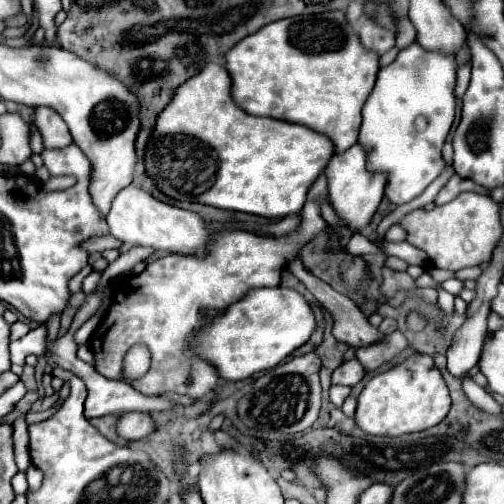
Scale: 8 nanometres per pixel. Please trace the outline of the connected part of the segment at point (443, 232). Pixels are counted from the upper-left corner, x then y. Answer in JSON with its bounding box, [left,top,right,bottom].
[399,192,503,272]

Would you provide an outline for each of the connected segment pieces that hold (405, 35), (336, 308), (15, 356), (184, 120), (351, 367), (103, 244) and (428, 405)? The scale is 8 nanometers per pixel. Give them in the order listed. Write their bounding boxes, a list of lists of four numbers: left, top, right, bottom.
[[395,18,415,50],[289,258,383,348],[9,326,47,364],[145,64,333,218],[331,360,365,386],[81,234,121,254],[355,354,451,436]]

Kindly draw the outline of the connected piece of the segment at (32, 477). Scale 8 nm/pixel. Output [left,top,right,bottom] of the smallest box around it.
[27,466,43,492]

